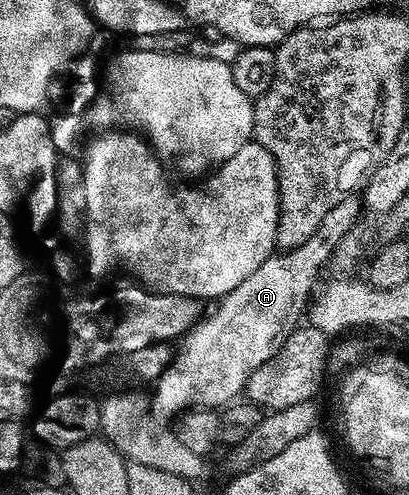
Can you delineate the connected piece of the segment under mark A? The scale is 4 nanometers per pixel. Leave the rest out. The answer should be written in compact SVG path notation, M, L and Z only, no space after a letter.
M351 195L336 203L332 211L324 215L320 227L316 227L300 247L275 252L273 257L260 263L260 267L256 267L240 287L225 293L215 304L218 306L188 330L180 341L182 350L173 354L170 366L153 386L152 408L155 414L173 418L188 409L214 411L219 408L217 405L229 406L237 398L234 396L245 390L252 371L272 360L291 333L299 328L322 268L331 264L334 248L340 239L359 224L360 201L356 198Z

